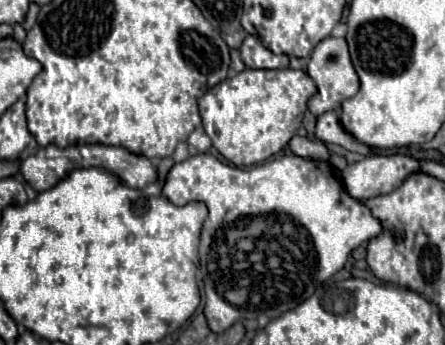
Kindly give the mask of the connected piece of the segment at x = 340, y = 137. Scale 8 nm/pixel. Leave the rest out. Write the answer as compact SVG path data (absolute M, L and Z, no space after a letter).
M330 111L330 113L324 113L324 115L318 117L316 135L324 143L336 143L336 145L340 145L340 147L344 147L348 151L358 152L362 155L368 151L368 155L364 156L370 156L371 154L370 147L348 135L348 131L340 125L340 115L336 111Z

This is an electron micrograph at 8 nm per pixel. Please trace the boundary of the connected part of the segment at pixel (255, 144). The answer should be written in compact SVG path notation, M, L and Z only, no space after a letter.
M290 67L288 69L274 69L274 71L270 71L270 69L244 69L236 77L224 79L214 89L210 89L198 101L198 105L200 105L200 117L202 117L204 131L212 139L214 149L220 155L224 155L230 163L234 163L238 167L248 167L248 165L262 163L268 157L276 155L294 137L294 133L298 131L298 127L304 119L308 99L314 93L316 93L316 85L308 77L308 73L304 73L304 71L296 71Z

